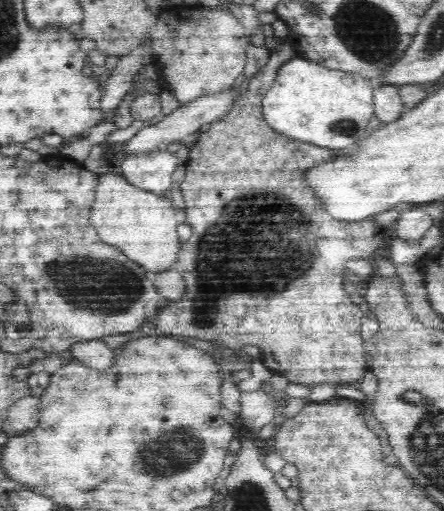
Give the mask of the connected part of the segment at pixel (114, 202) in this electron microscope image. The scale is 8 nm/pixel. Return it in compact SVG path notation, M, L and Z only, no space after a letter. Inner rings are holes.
M116 164L109 165L107 171L100 170L99 173L102 175L100 175L100 181L94 191L96 199L90 207L90 225L98 231L100 239L110 245L118 245L122 253L126 253L132 261L143 265L150 273L172 266L179 250L179 239L176 233L178 222L174 218L178 209L173 206L172 199L168 194L162 195L132 185L126 176L117 170Z

